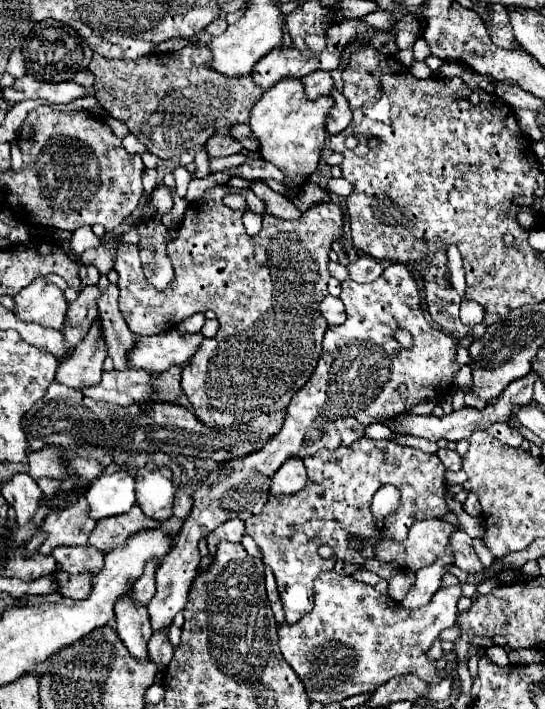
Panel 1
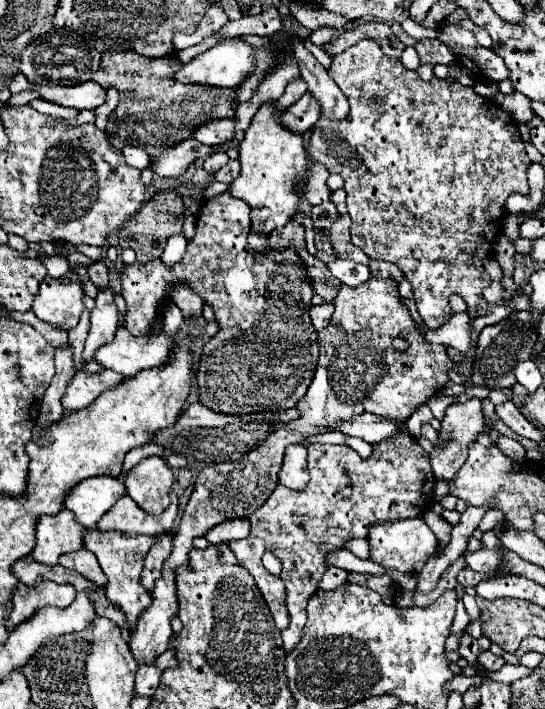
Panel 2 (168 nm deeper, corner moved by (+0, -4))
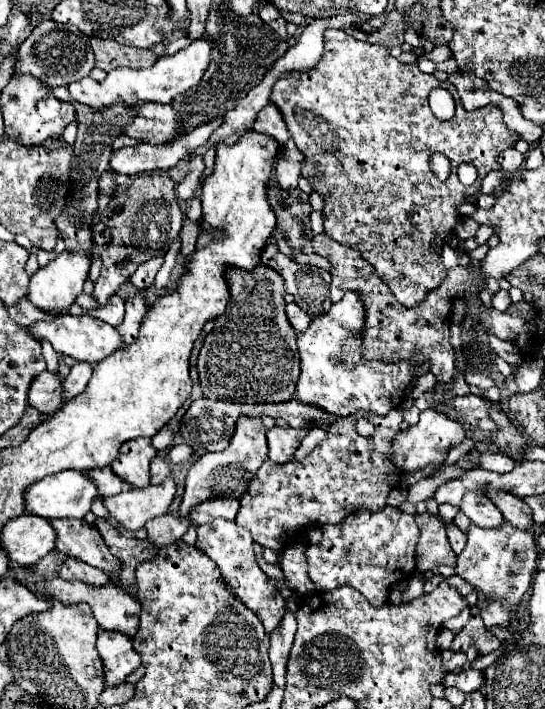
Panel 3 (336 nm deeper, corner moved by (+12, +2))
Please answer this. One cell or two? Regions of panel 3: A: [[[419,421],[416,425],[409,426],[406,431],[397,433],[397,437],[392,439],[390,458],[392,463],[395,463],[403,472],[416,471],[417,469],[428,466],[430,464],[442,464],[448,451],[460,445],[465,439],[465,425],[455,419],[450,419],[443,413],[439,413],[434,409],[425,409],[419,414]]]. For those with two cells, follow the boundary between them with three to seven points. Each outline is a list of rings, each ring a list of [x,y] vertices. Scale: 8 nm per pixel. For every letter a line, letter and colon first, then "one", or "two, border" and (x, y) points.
A: one

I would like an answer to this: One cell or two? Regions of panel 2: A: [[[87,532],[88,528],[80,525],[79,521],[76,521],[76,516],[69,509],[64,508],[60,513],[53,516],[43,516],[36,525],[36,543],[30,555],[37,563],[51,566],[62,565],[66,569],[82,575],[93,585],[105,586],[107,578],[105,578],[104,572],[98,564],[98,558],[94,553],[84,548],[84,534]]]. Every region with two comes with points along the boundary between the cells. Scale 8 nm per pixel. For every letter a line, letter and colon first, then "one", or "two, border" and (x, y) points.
A: two, border (83, 548), (73, 550), (70, 553), (64, 553), (58, 559), (59, 563)

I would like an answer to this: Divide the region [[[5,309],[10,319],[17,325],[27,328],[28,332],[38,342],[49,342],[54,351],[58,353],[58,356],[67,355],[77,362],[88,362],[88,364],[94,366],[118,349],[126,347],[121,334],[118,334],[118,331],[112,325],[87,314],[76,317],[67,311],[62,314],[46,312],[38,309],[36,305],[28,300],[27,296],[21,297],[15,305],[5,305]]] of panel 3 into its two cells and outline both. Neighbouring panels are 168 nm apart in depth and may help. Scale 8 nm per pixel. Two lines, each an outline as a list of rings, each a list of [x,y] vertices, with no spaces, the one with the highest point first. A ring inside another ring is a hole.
[[[27,296],[21,297],[15,305],[5,305],[5,309],[14,323],[25,328],[28,328],[29,325],[33,325],[37,321],[52,321],[55,316],[53,312],[38,309],[36,305],[28,300]]]
[[[65,311],[62,314],[55,314],[52,321],[37,321],[33,325],[29,325],[27,329],[38,342],[49,342],[58,356],[67,355],[77,362],[88,362],[93,366],[118,349],[126,347],[121,334],[118,334],[112,325],[87,314],[76,317]]]

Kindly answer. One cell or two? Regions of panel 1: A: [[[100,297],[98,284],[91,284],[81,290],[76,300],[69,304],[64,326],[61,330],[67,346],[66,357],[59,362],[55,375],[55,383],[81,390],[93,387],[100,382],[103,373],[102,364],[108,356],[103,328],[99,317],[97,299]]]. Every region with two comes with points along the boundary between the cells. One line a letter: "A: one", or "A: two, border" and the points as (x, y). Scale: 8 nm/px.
A: two, border (98, 316), (91, 323), (86, 334), (75, 346), (75, 349), (66, 355)

